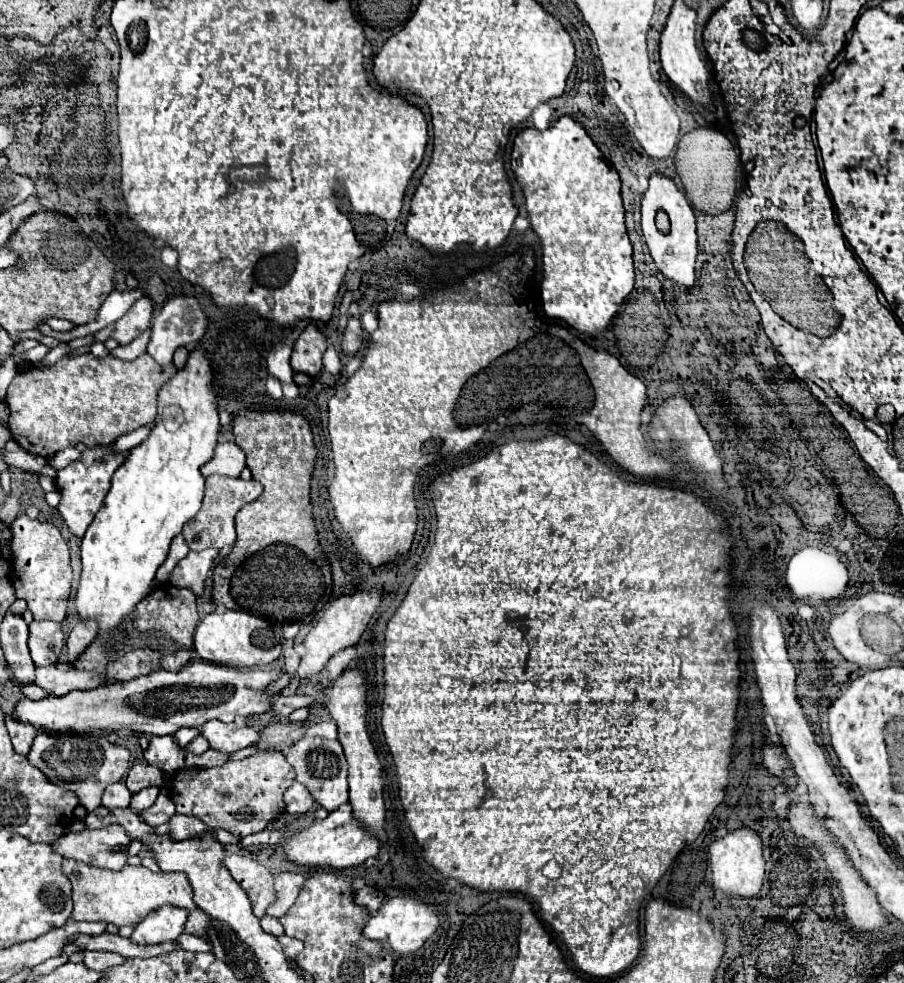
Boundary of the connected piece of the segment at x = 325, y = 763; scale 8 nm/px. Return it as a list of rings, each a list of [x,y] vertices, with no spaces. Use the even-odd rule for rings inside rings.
[[[302,738],[300,742],[296,742],[290,752],[286,754],[286,760],[294,766],[296,770],[296,780],[300,780],[312,794],[312,798],[324,806],[328,812],[336,810],[338,806],[349,802],[348,780],[346,780],[346,758],[342,752],[342,746],[338,740],[328,740],[328,738]]]

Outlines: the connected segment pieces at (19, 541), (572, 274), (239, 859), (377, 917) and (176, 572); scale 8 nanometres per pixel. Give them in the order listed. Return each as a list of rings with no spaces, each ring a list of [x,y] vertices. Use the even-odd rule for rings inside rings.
[[[26,514],[18,516],[10,528],[12,528],[10,548],[12,548],[12,564],[14,564],[10,580],[16,588],[16,596],[28,602],[34,620],[62,622],[72,592],[73,570],[70,552],[60,530],[52,522],[32,520]]]
[[[572,116],[556,118],[548,130],[524,128],[514,138],[512,170],[526,196],[528,218],[534,232],[542,240],[544,280],[540,286],[544,312],[550,318],[568,322],[582,334],[598,334],[606,330],[608,322],[632,292],[634,262],[632,244],[624,226],[624,206],[620,196],[620,176],[602,158],[600,148],[586,134],[584,126]]]
[[[230,854],[224,858],[226,868],[230,870],[232,878],[244,888],[248,898],[252,900],[252,910],[258,918],[264,916],[266,908],[274,902],[274,876],[272,872],[252,860],[250,856],[236,856]]]
[[[396,896],[396,898],[386,900],[380,906],[380,910],[372,914],[372,918],[368,920],[368,924],[364,928],[364,936],[370,940],[388,942],[396,956],[406,956],[406,954],[416,952],[436,932],[438,924],[440,924],[440,920],[432,906],[428,906],[426,902],[416,900],[416,898]]]
[[[214,548],[202,552],[190,550],[188,556],[182,558],[178,566],[172,570],[170,584],[176,588],[190,588],[196,596],[202,596],[208,572],[214,566],[216,558],[218,558],[218,550]]]

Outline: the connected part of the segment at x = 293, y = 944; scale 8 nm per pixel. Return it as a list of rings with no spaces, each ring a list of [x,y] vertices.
[[[280,936],[278,938],[280,942],[282,942],[282,948],[284,948],[284,954],[288,956],[288,958],[296,958],[296,954],[298,952],[302,952],[302,942],[300,940],[296,940],[296,938],[290,938],[290,936]]]

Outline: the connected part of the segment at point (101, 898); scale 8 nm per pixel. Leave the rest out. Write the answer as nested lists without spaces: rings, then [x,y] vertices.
[[[64,860],[62,862],[62,872],[72,884],[72,920],[88,920],[88,922],[112,922],[116,926],[128,926],[128,924],[138,924],[144,920],[150,912],[160,908],[162,904],[172,904],[186,908],[190,912],[190,918],[186,922],[186,932],[206,938],[206,928],[210,918],[194,904],[192,900],[192,888],[182,872],[150,872],[144,866],[124,866],[120,872],[110,872],[102,870],[78,860]]]

